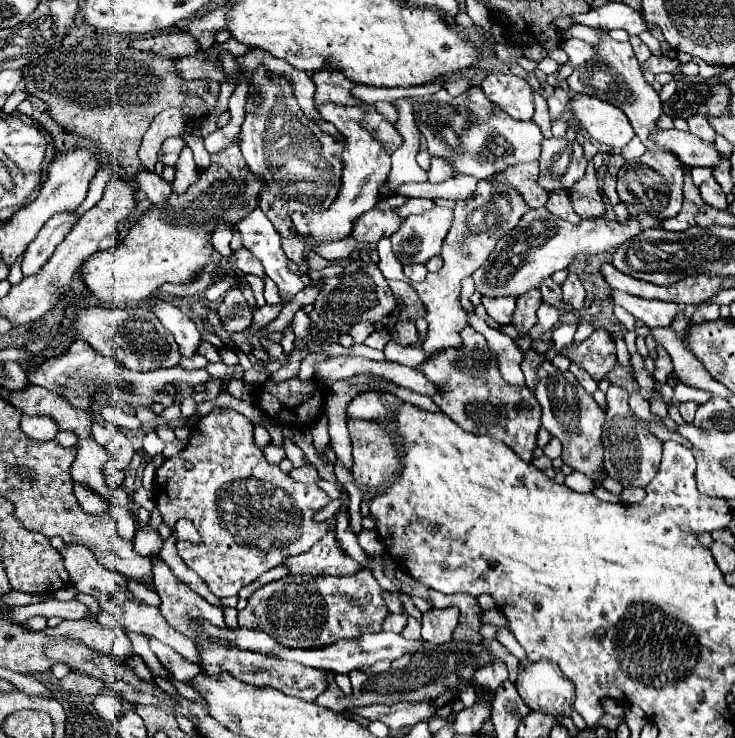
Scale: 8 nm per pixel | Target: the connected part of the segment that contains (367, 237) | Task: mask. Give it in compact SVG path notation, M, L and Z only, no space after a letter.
M373 209L355 219L351 235L361 243L377 243L381 237L399 231L401 223L403 221L399 219L397 209Z

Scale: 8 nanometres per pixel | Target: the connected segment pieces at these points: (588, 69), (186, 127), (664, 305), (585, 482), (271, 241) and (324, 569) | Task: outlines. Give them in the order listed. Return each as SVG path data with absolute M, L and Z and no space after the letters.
M597 29L597 33L601 39L597 45L593 45L597 55L593 59L585 61L583 65L575 67L575 71L567 79L569 89L573 93L585 93L585 95L599 97L599 99L619 107L629 117L629 121L631 121L637 137L643 141L643 145L649 149L659 149L657 145L647 143L649 133L655 131L657 117L661 115L661 99L659 99L657 91L645 81L641 67L639 67L639 61L633 55L633 49L629 43L619 43L619 41L611 39L607 29Z
M165 109L152 121L142 139L138 156L148 171L154 171L163 141L181 137L191 131L191 123L181 115L181 109Z
M613 291L613 305L621 305L633 317L641 319L649 327L667 327L681 311L681 305L677 305L677 303L647 301L647 299L633 297L623 291Z
M573 471L573 473L569 473L569 475L565 477L565 485L567 485L569 489L577 491L577 493L589 493L589 491L593 491L593 489L595 489L593 481L591 481L589 477L579 475L577 471Z
M259 207L253 209L245 219L237 221L237 229L243 235L243 247L263 263L267 277L277 283L279 293L295 295L305 287L299 275L293 275L287 269L287 257L281 249L281 237Z
M329 525L331 529L327 535L313 545L311 551L285 559L285 565L291 573L301 575L355 575L361 571L361 565L345 555L345 551L339 547L335 539L335 525Z

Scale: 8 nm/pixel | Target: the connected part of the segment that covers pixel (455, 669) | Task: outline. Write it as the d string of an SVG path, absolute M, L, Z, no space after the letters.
M449 641L443 645L427 645L421 651L417 651L413 655L413 661L409 663L409 667L405 667L403 671L383 671L379 675L367 675L365 673L365 695L357 697L357 695L343 695L341 689L337 687L333 675L329 677L329 687L325 693L321 693L315 703L319 707L331 707L337 713L347 713L351 709L357 707L365 707L365 705L391 705L391 703L399 703L399 701L421 701L421 699L435 699L445 695L449 689L459 693L457 681L465 679L467 683L471 683L473 673L477 671L477 667L481 667L483 663L489 663L491 659L501 659L507 663L509 667L509 679L515 683L517 681L517 669L519 669L519 659L515 655L511 655L499 641L485 641L483 645L473 645L473 643L465 643L465 641Z

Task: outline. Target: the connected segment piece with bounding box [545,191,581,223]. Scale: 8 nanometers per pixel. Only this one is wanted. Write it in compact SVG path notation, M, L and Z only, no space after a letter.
M555 191L549 195L549 201L545 205L553 215L569 221L569 223L581 223L581 217L575 215L571 203L569 203L569 193L567 191Z

